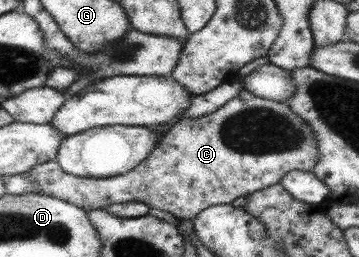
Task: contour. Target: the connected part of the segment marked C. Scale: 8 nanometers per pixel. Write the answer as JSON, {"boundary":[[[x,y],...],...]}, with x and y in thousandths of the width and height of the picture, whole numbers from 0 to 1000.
{"boundary":[[[671,346],[616,420],[554,459],[510,459],[487,475],[446,533],[440,560],[368,661],[309,693],[212,693],[167,665],[153,626],[120,630],[84,658],[72,685],[106,724],[103,755],[148,763],[192,786],[231,821],[298,813],[343,786],[393,786],[412,809],[465,825],[493,856],[529,860],[582,802],[646,794],[655,774],[774,716],[811,661],[864,669],[886,595],[872,506],[827,444],[805,428],[797,397],[719,377]]]}

